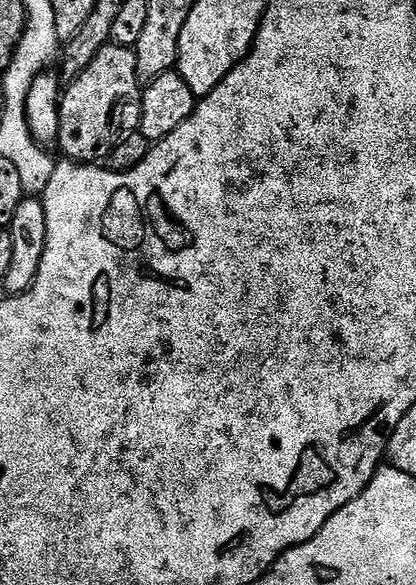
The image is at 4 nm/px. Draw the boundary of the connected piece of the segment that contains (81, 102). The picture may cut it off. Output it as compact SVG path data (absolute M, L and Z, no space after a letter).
M104 47L60 97L60 124L56 143L65 160L96 165L107 160L112 146L140 125L142 83L136 73L136 53L131 47Z

